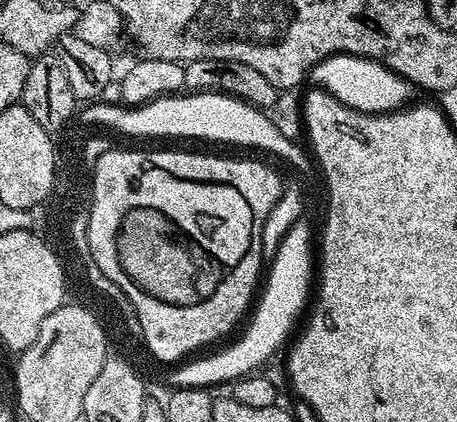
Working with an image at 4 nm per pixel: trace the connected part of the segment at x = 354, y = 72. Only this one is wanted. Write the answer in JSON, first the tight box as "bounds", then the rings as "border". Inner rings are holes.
{"bounds":[309,54,413,114],"border":[[[335,54],[325,58],[312,68],[309,79],[311,83],[314,82],[316,88],[328,92],[345,107],[369,114],[398,110],[410,100],[408,97],[413,93],[412,84],[387,69],[382,63],[353,54]]]}

